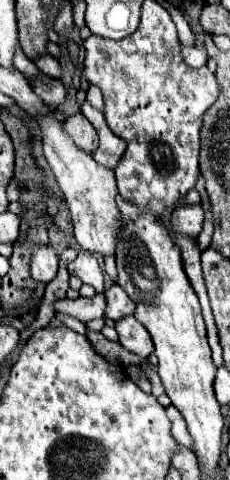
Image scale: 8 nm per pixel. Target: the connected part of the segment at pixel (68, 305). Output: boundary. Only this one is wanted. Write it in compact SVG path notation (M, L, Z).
M95 294L93 298L79 296L77 300L65 298L65 300L59 300L55 304L57 312L69 314L69 316L81 320L83 324L87 324L93 318L103 318L105 316L105 308L107 308L107 300L105 300L103 294Z

